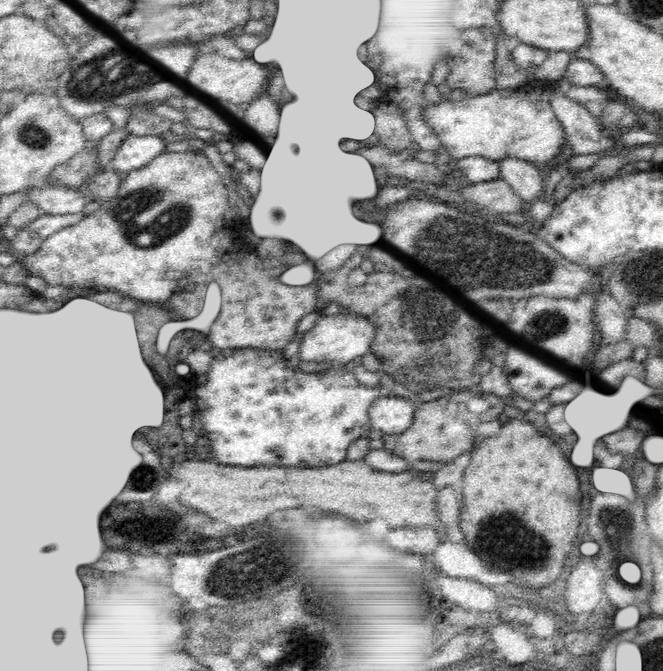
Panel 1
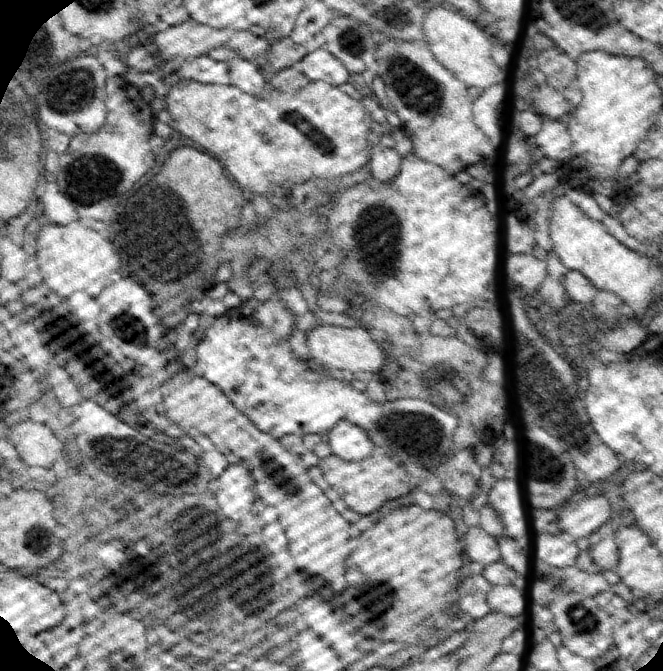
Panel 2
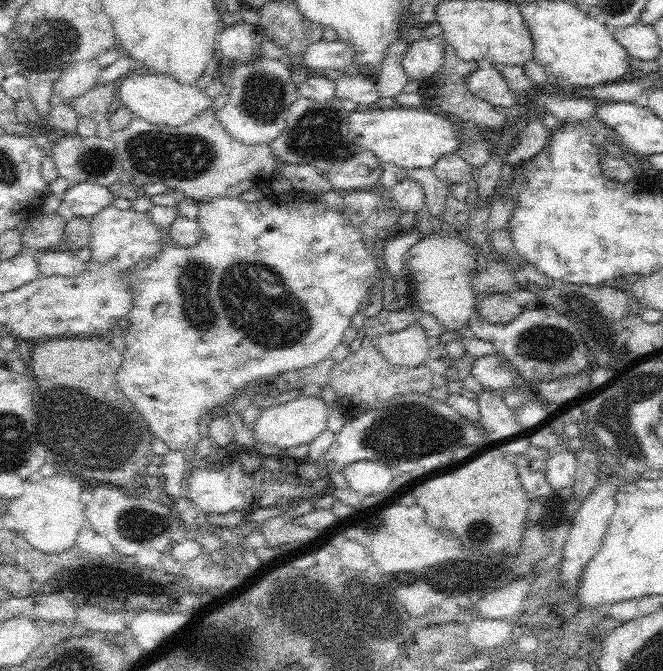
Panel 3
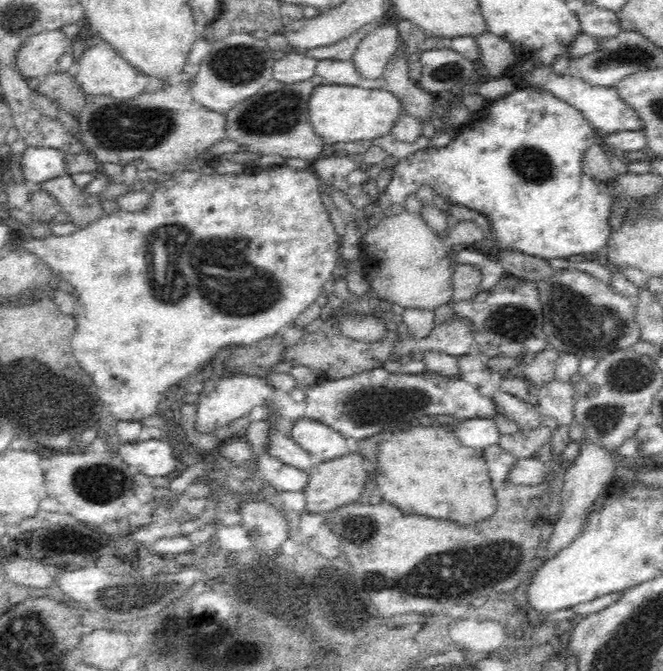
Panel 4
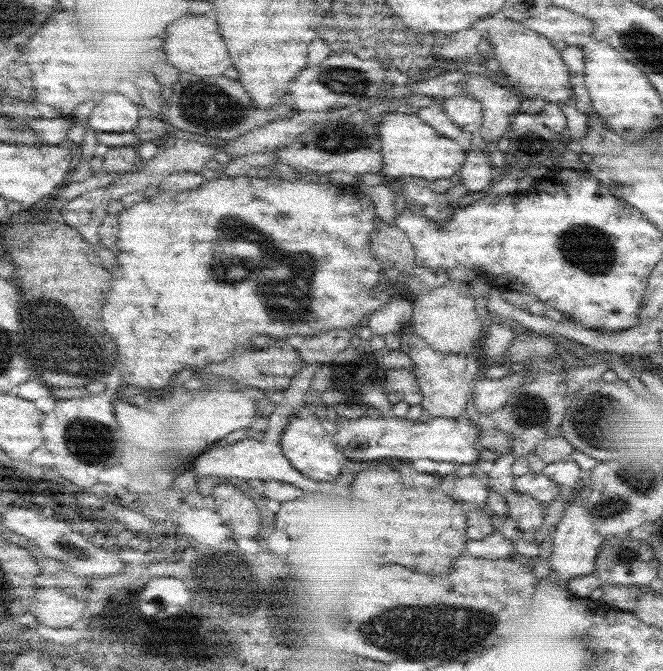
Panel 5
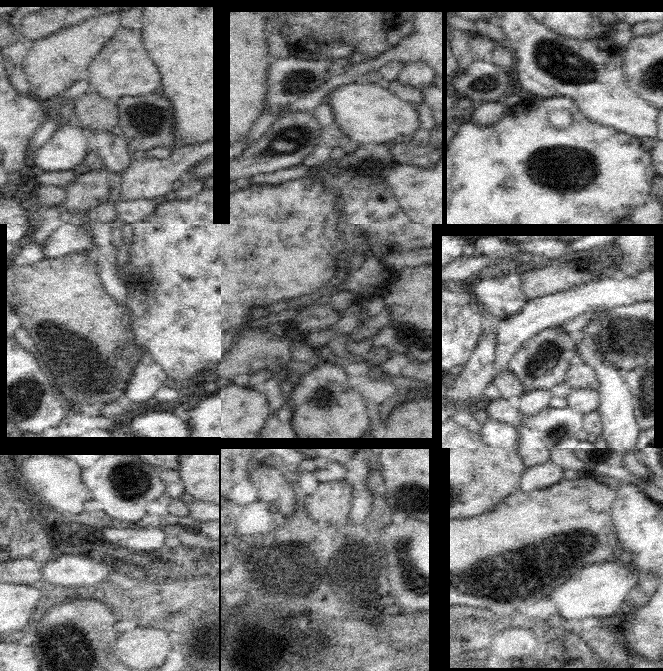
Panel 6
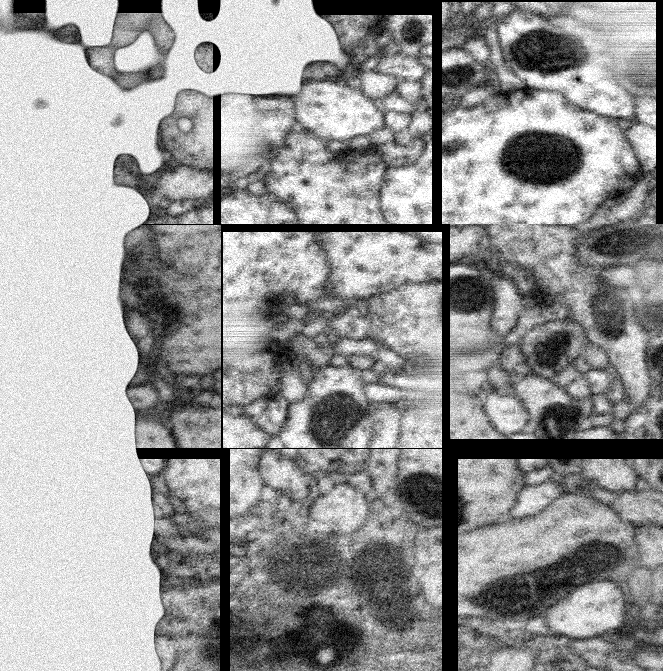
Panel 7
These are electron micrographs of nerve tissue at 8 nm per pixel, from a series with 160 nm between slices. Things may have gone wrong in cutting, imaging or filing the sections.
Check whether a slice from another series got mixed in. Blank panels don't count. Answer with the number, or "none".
none

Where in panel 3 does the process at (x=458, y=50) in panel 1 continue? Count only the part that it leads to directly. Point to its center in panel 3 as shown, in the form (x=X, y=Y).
(x=447, y=92)

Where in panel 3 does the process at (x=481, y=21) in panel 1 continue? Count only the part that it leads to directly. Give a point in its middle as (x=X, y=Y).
(x=424, y=58)

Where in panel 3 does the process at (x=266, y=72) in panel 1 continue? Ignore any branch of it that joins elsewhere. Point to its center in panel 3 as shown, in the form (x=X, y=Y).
(x=155, y=97)

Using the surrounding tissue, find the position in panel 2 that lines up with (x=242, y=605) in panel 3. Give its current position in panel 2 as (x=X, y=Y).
(x=154, y=489)

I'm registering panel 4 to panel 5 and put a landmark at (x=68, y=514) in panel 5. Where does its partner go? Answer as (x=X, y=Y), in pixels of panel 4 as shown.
(x=94, y=558)

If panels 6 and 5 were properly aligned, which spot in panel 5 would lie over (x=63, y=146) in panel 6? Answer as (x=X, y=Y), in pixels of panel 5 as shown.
(x=108, y=106)

